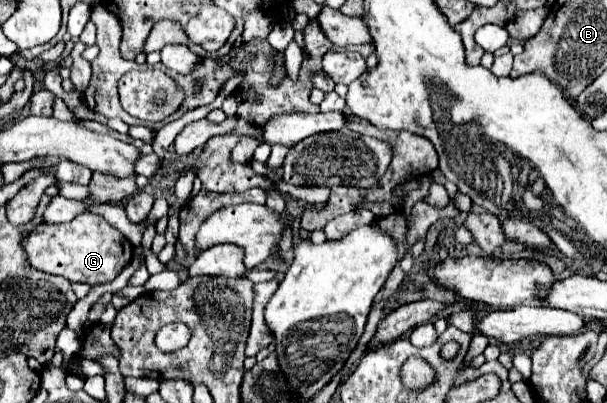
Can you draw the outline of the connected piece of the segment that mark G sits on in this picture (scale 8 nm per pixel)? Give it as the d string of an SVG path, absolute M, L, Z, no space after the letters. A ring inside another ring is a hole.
M80 213L70 223L42 223L22 239L22 247L34 269L88 285L116 279L132 261L134 253L132 243L118 229L114 229L104 217L92 213Z

